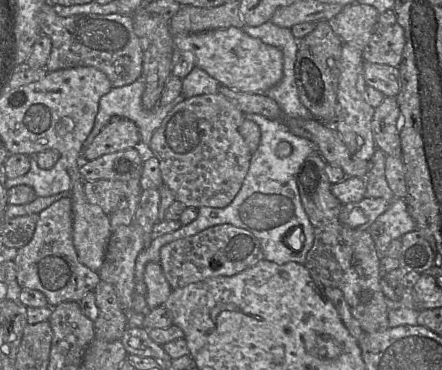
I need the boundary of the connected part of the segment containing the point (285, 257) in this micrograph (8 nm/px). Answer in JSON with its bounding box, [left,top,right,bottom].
[135,113,317,284]

